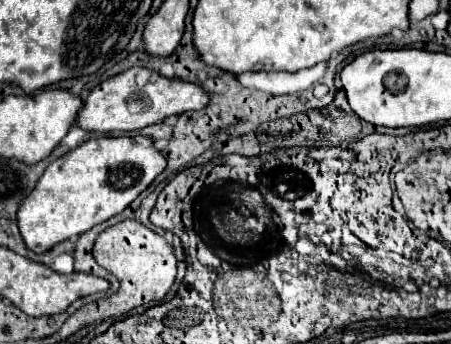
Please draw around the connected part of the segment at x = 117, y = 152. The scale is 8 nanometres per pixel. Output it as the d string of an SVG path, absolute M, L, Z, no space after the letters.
M122 135L122 137L96 137L68 151L66 155L54 159L44 175L38 179L38 185L22 199L18 207L18 229L26 247L34 253L44 253L56 243L66 241L74 235L90 231L94 225L110 219L112 215L122 213L154 179L166 169L166 159L160 151L154 149L150 137L144 135Z

